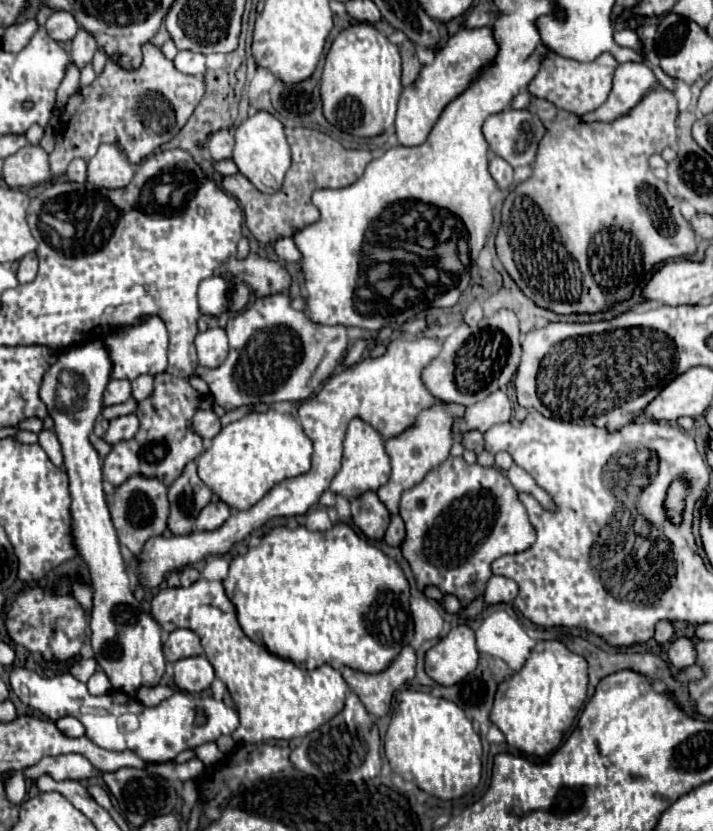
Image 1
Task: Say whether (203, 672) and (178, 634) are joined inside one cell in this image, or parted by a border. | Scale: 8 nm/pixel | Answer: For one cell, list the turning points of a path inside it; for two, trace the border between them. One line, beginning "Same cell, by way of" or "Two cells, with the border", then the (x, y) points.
Two cells, with the border (173, 664), (179, 661), (179, 659), (204, 655)

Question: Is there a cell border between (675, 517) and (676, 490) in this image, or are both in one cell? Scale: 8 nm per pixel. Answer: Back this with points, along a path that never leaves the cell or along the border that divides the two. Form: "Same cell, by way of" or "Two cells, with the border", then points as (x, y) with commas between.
Same cell, by way of (675, 504)

